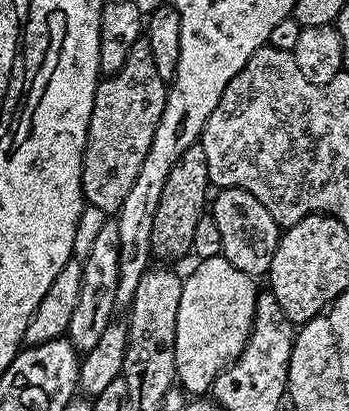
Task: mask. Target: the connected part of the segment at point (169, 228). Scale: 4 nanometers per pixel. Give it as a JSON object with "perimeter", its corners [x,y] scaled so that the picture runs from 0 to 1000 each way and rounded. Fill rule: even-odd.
{"perimeter":[[[576,345],[553,348],[527,372],[516,372],[516,392],[493,401],[493,421],[481,421],[481,440],[470,440],[470,462],[458,477],[458,499],[447,506],[447,538],[436,547],[436,606],[456,633],[510,630],[519,620],[547,618],[550,574],[562,560],[562,538],[596,513],[596,474],[590,462],[605,462],[607,448],[596,431],[596,382],[585,382]]]}

